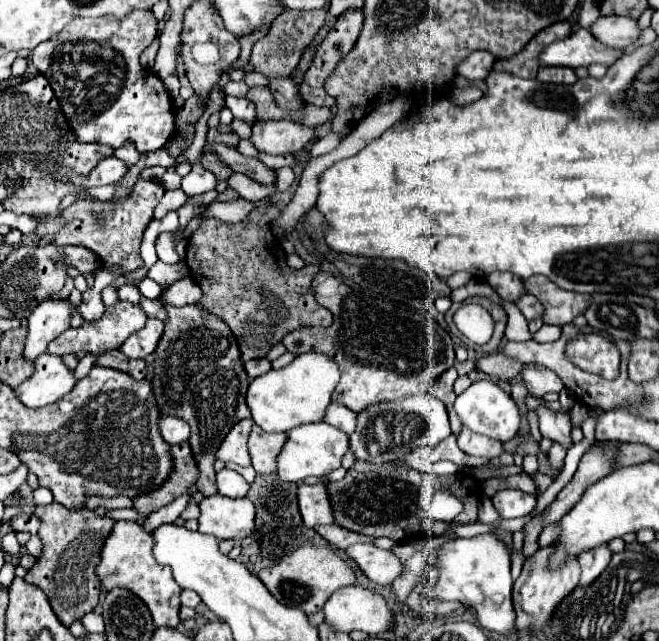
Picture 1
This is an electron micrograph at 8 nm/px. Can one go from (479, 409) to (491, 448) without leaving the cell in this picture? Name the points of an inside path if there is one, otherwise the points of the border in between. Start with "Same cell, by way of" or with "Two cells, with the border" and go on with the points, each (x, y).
Two cells, with the border (463, 425), (467, 426), (472, 432), (489, 436), (503, 443)

